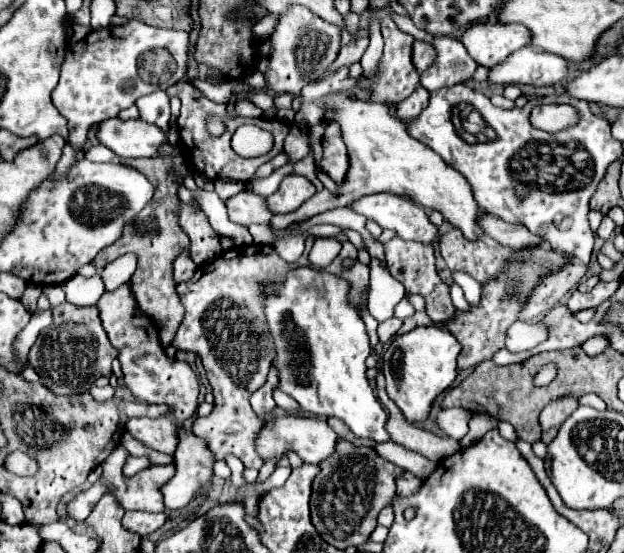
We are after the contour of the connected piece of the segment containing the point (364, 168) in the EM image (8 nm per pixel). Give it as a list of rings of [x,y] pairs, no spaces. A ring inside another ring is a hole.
[[[343,93],[323,97],[323,105],[327,111],[333,113],[333,121],[339,123],[341,137],[347,147],[349,169],[345,173],[345,181],[339,185],[337,193],[321,189],[311,199],[307,199],[297,211],[274,215],[270,221],[274,231],[285,229],[292,223],[311,219],[313,215],[323,213],[327,209],[345,207],[361,195],[391,191],[395,195],[419,203],[425,209],[437,209],[451,225],[459,227],[467,239],[475,239],[475,219],[479,207],[473,199],[469,183],[465,181],[465,177],[461,177],[459,171],[445,165],[441,157],[437,157],[437,153],[429,151],[429,147],[425,147],[423,143],[417,143],[417,139],[413,139],[405,131],[405,125],[391,115],[387,105],[363,103]]]

